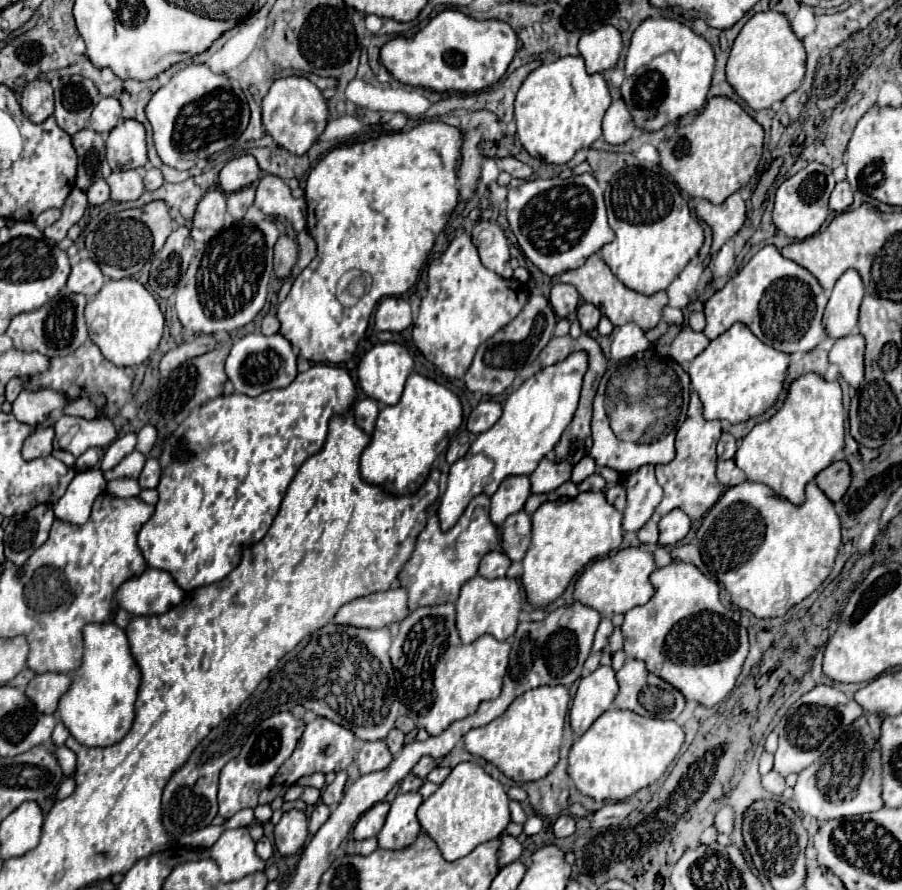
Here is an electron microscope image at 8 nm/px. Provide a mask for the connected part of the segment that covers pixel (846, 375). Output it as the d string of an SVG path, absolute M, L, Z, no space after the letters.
M859 333L837 339L833 349L829 351L829 363L839 367L841 377L853 389L859 389L863 381L863 351L865 351L865 339Z

